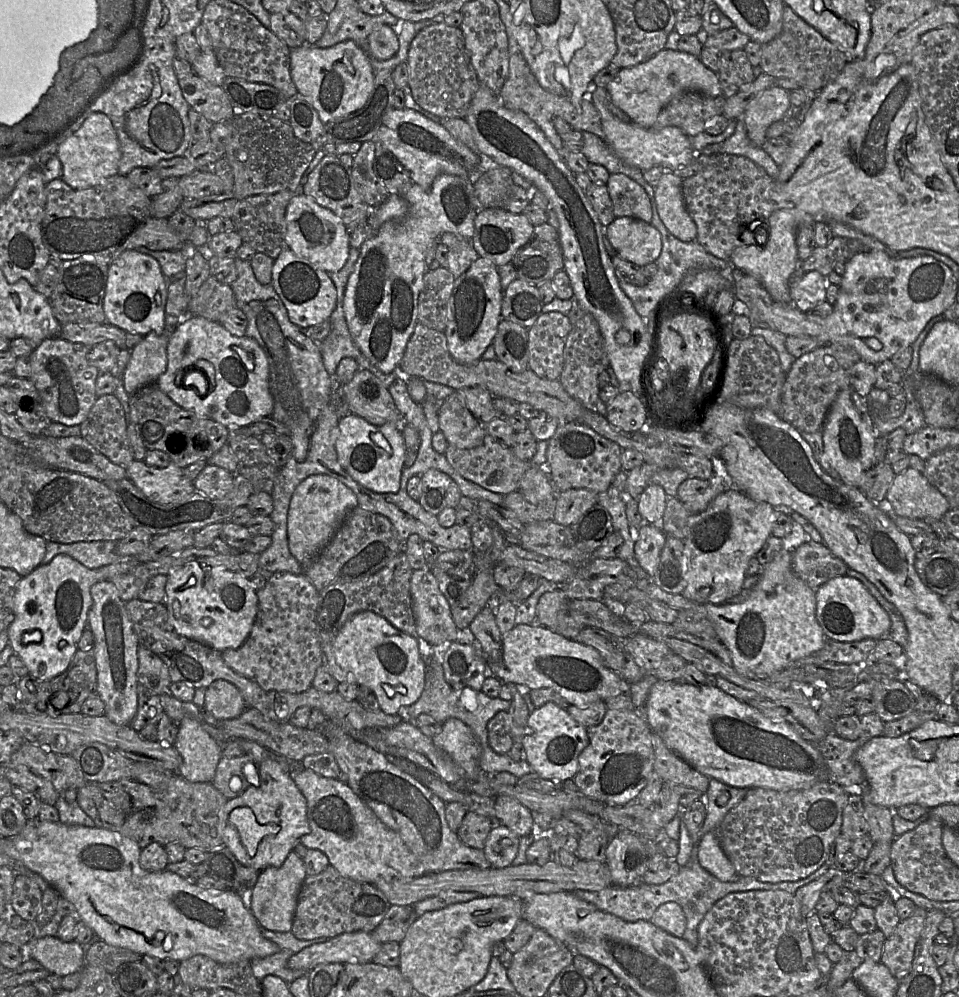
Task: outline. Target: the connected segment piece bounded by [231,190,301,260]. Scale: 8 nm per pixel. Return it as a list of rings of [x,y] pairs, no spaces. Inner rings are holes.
[[[285,190],[275,194],[254,195],[254,196],[250,196],[245,199],[239,200],[239,202],[237,203],[235,207],[234,214],[231,220],[233,221],[235,225],[236,231],[241,236],[243,243],[248,244],[256,252],[265,254],[274,260],[283,251],[288,250],[289,246],[285,239],[285,236],[286,236],[285,215],[286,215],[286,209],[287,209],[288,203],[295,194],[301,194],[301,193],[293,193],[291,191]]]

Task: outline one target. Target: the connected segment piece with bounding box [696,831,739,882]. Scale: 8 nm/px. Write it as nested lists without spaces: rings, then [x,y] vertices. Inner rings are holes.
[[[719,831],[704,834],[696,844],[697,858],[702,868],[721,882],[732,882],[739,875],[719,841]]]

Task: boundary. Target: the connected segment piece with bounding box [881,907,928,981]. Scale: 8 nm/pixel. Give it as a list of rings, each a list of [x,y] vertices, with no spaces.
[[[917,907],[909,918],[900,921],[894,932],[885,938],[881,963],[898,981],[903,979],[912,968],[915,946],[927,914],[927,910]]]

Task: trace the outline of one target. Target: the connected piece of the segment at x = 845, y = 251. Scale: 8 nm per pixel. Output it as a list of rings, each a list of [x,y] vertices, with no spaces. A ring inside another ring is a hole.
[[[834,237],[832,241],[825,247],[817,246],[813,250],[812,254],[806,260],[803,260],[801,262],[801,267],[793,272],[790,282],[790,290],[791,284],[797,281],[799,278],[801,278],[804,274],[810,271],[818,271],[824,277],[827,277],[831,272],[835,272],[834,269],[838,264],[844,264],[855,254],[864,250],[866,250],[866,248],[860,241],[845,237]]]

